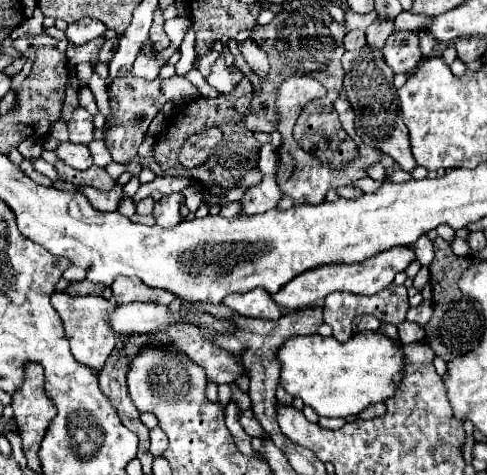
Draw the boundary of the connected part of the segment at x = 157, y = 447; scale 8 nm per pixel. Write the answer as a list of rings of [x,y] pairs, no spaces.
[[[154,427],[154,429],[150,431],[150,453],[152,453],[154,457],[160,457],[160,455],[164,453],[166,445],[168,445],[168,439],[166,439],[164,431],[162,431],[160,427]]]

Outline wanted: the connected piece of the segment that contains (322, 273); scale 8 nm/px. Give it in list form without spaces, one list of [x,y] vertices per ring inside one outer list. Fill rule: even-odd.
[[[404,245],[400,249],[388,249],[388,253],[378,253],[376,257],[362,261],[360,265],[322,265],[320,269],[310,269],[308,273],[296,277],[296,281],[290,281],[288,285],[284,285],[284,289],[280,289],[280,293],[276,293],[272,297],[280,307],[294,311],[294,309],[306,309],[312,303],[322,305],[326,295],[330,295],[334,291],[374,295],[374,293],[386,289],[394,281],[394,275],[404,271],[414,259],[416,259],[416,253],[412,251],[412,247]]]

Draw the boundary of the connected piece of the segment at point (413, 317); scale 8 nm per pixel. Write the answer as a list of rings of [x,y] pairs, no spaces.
[[[418,305],[418,307],[410,307],[406,321],[412,321],[420,327],[426,325],[426,321],[432,317],[432,305]]]

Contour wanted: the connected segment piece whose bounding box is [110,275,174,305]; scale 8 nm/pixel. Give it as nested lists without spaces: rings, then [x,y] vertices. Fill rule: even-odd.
[[[116,277],[116,281],[110,285],[114,299],[118,303],[132,303],[132,301],[156,301],[158,305],[170,305],[174,301],[174,295],[164,289],[154,289],[144,285],[138,277]]]

